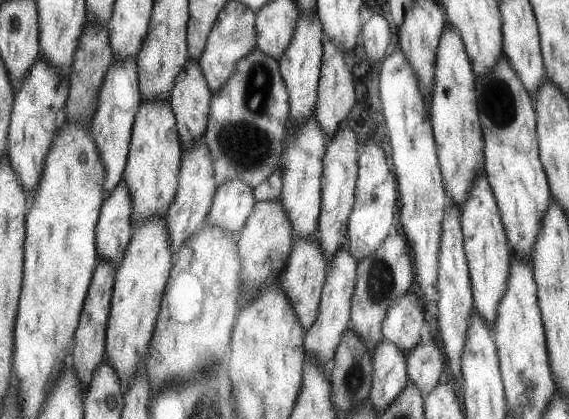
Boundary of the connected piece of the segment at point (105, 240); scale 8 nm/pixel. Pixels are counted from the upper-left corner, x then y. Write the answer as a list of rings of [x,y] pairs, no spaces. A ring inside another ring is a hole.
[[[120,180],[100,207],[94,229],[97,261],[104,259],[104,263],[112,263],[114,269],[120,265],[120,259],[132,237],[130,213],[128,189],[124,187],[124,181]]]

